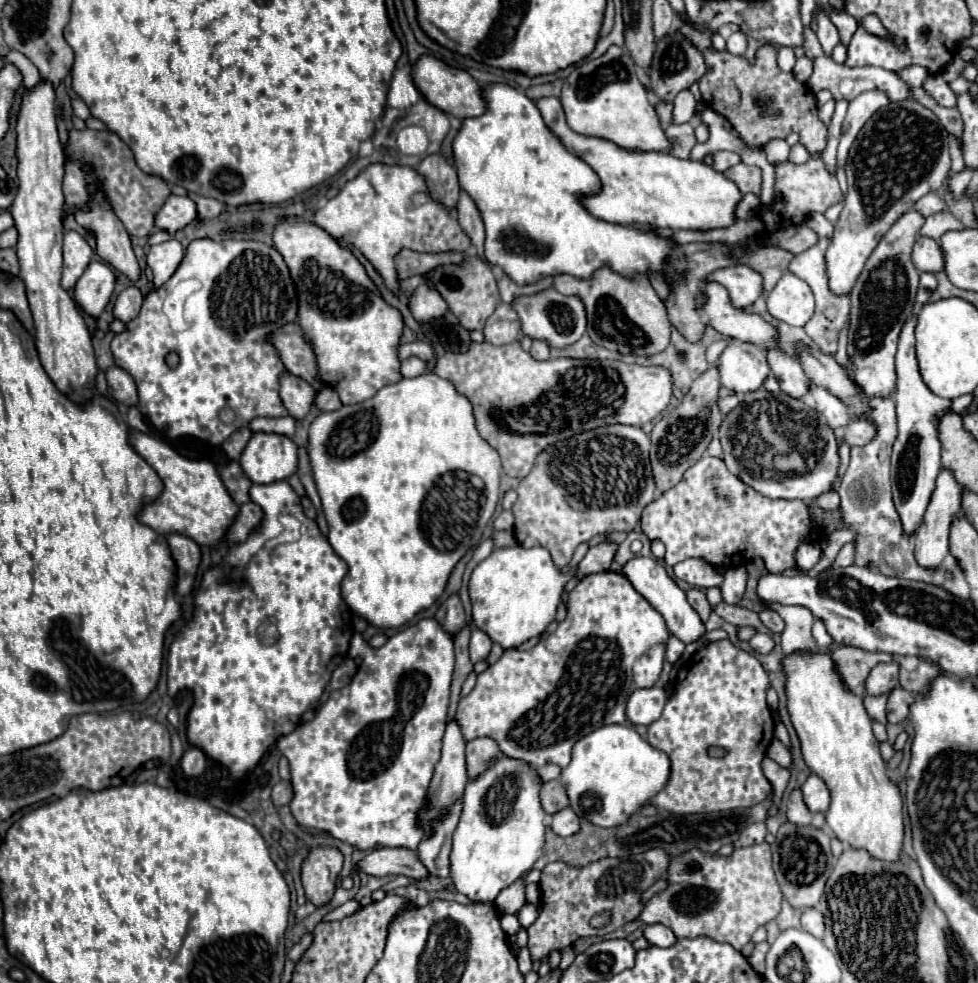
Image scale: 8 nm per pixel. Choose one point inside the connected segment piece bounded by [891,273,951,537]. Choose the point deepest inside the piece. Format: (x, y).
(916, 461)

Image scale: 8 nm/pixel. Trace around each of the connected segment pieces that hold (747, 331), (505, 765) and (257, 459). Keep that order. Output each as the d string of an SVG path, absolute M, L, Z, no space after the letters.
M705 283L703 293L707 301L703 305L703 313L707 313L711 327L715 327L725 337L733 337L739 341L749 341L763 345L765 349L775 347L777 329L763 321L755 313L747 313L745 309L737 309L729 303L727 289L719 283Z
M501 757L491 765L491 769L487 769L487 773L467 783L463 793L463 813L457 829L453 831L451 851L451 879L457 893L477 903L493 903L501 889L531 871L545 845L545 813L539 805L539 789L541 781L535 769L531 769L531 765L523 765L523 761L511 761L509 757Z
M253 433L239 463L253 483L273 483L297 471L297 445L277 433Z

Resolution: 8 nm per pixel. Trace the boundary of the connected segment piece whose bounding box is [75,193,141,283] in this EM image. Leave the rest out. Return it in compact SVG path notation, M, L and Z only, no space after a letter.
M97 193L91 201L91 211L75 213L75 221L82 227L95 231L97 237L97 253L103 261L111 263L117 271L129 277L133 283L141 277L141 267L131 249L129 233L123 223L113 213L111 205L103 201L101 193Z

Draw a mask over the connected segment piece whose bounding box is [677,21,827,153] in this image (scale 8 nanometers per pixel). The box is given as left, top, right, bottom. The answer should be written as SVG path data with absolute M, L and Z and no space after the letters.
M679 21L677 31L685 35L705 57L707 73L699 81L703 101L709 103L713 111L723 115L739 135L753 147L763 147L769 139L785 139L789 133L799 133L801 143L809 153L823 151L827 145L827 127L817 117L815 95L807 85L795 81L791 73L783 73L777 67L777 51L771 45L763 45L757 51L755 63L725 51L715 51L711 47L711 37L695 29L689 21Z

